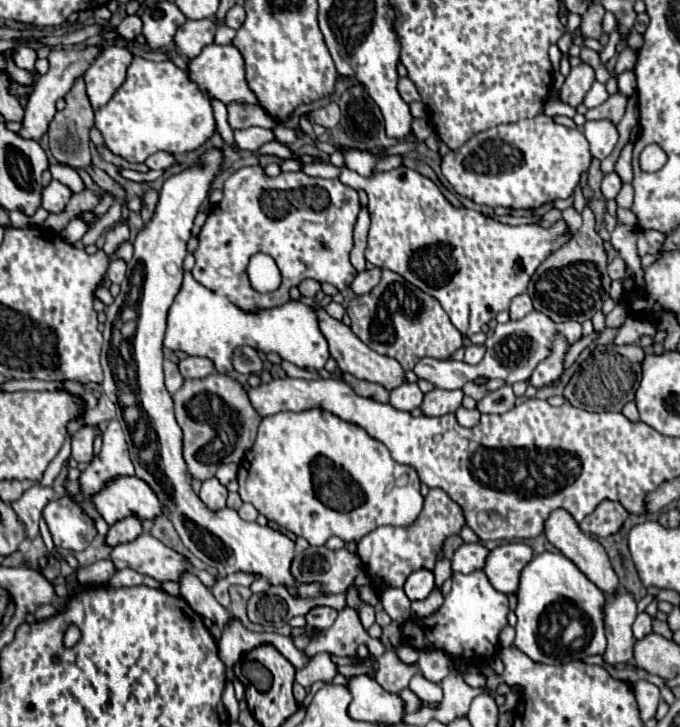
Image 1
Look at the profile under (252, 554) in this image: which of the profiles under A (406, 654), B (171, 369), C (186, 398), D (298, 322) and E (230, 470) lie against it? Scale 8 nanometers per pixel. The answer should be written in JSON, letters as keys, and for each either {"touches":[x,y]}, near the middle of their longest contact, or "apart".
{"A":"apart","B":{"touches":[163,378]},"C":{"touches":[182,435]},"D":{"touches":[169,307]},"E":"apart"}

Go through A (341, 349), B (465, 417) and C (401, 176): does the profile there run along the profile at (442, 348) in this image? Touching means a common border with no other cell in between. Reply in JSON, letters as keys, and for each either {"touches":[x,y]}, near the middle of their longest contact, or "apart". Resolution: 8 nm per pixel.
{"A":{"touches":[375,350]},"B":"apart","C":{"touches":[427,294]}}

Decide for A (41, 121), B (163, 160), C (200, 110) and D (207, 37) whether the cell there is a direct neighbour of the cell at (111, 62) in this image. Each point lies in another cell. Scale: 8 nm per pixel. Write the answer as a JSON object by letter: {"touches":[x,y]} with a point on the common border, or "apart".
{"A":{"touches":[90,64]},"B":"apart","C":{"touches":[119,87]},"D":"apart"}

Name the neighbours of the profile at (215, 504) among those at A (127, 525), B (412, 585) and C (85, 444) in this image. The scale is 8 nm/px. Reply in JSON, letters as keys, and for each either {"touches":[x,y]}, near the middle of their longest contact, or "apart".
{"A":"apart","B":"apart","C":"apart"}

